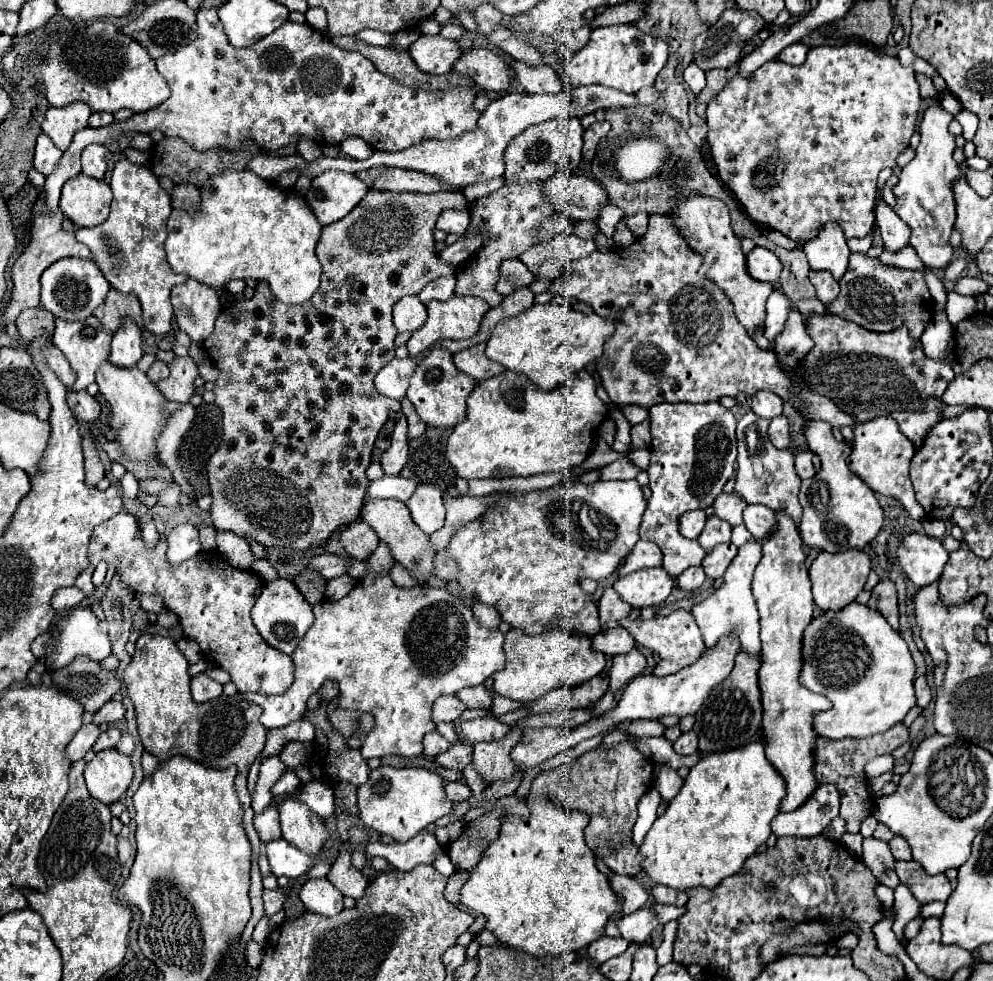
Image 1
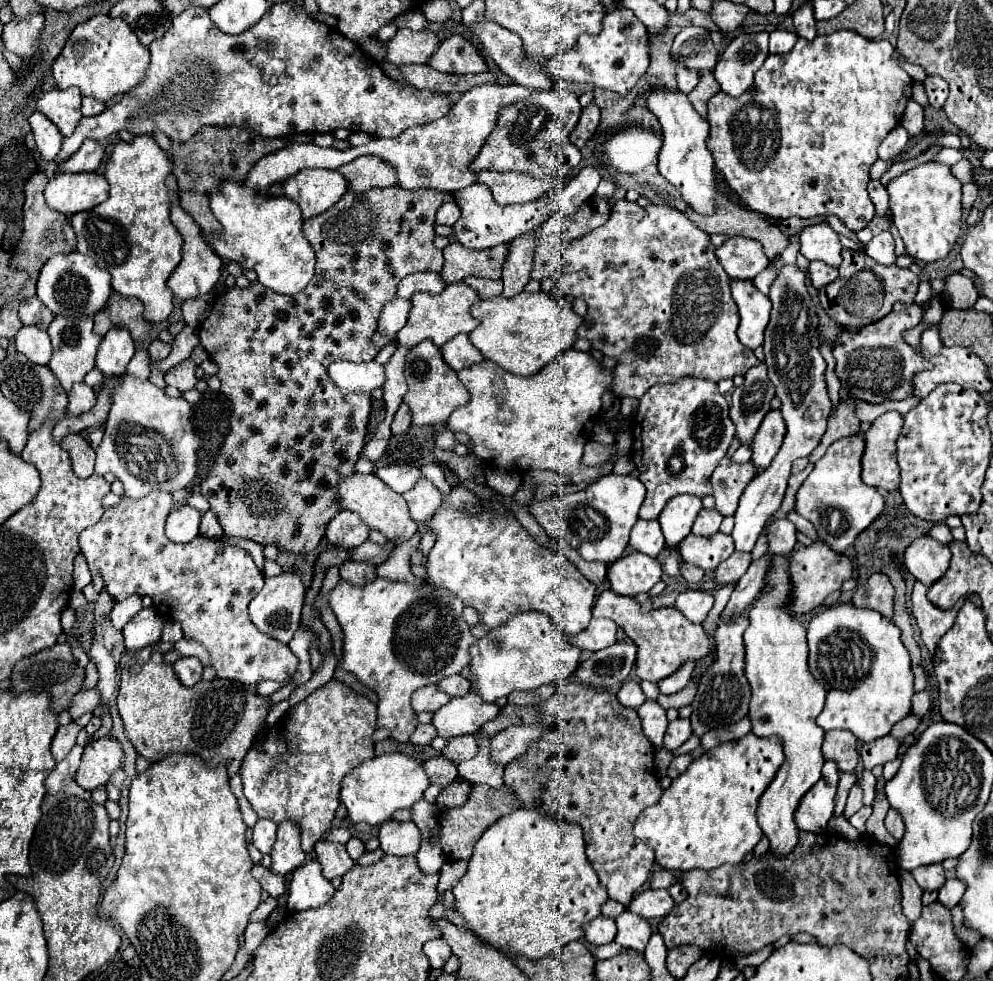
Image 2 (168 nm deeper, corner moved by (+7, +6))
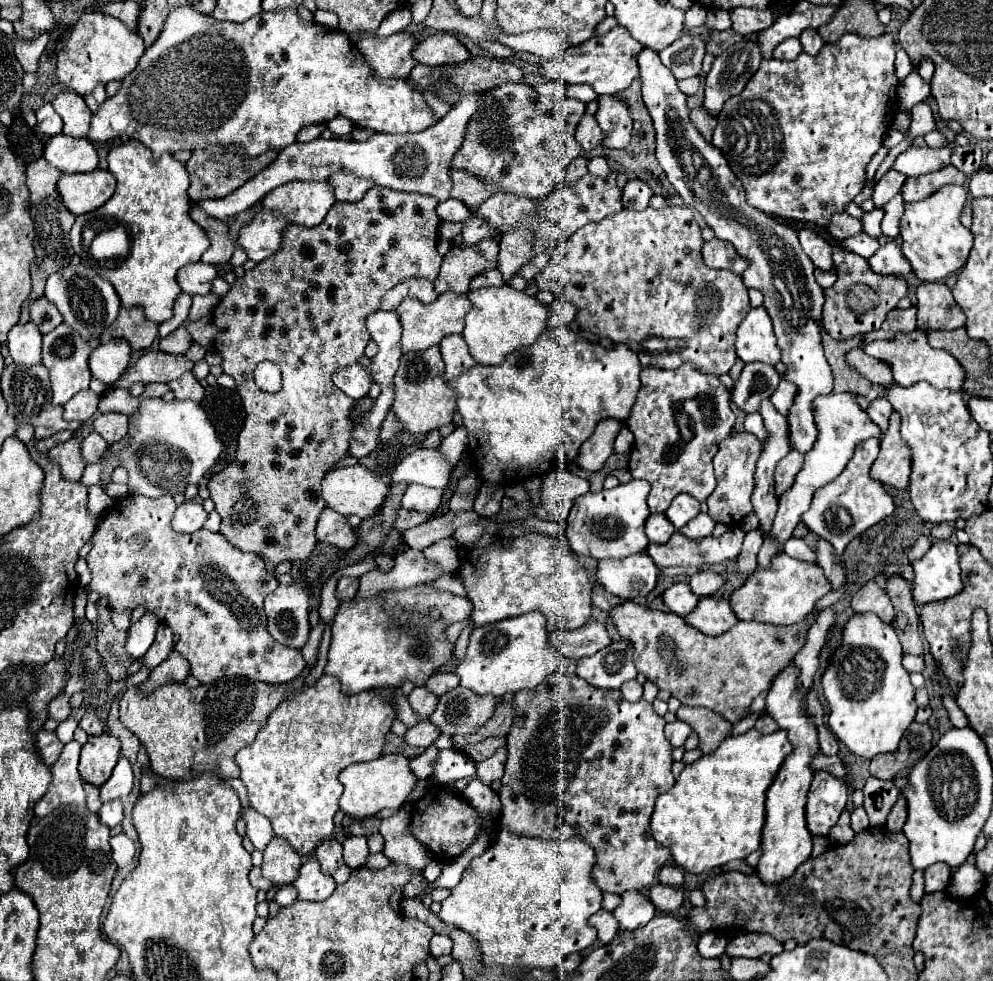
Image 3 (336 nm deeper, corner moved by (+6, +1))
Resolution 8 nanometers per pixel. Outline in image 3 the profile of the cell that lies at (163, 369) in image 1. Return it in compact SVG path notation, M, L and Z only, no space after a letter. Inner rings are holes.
M180 325L168 337L158 341L160 351L168 351L168 353L174 353L174 355L186 353L190 349L190 345L192 345L192 337L190 337L190 333L188 333L188 329L184 325Z

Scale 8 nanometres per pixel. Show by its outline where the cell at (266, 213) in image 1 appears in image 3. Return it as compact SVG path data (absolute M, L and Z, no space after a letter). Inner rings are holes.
M262 209L252 223L244 225L238 237L238 243L246 249L248 259L260 263L272 257L282 245L282 231L286 227L286 219L276 215L274 211Z

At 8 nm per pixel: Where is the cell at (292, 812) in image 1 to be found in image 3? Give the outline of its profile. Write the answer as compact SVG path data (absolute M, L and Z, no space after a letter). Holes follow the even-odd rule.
M272 837L264 849L264 861L260 869L262 875L270 879L274 887L280 887L296 881L300 865L302 865L300 855L284 839Z

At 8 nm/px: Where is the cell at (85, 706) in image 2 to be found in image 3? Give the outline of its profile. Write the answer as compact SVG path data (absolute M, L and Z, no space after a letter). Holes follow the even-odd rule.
M60 693L52 699L52 703L48 705L48 717L52 717L54 721L64 721L66 717L70 717L70 703L68 703L68 695Z

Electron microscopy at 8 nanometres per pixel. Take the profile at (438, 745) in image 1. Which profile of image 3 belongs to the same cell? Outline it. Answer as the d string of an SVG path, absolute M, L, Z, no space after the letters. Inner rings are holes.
M422 721L422 723L416 723L414 727L408 727L408 731L404 733L404 741L408 745L414 745L414 747L422 747L426 749L428 745L434 743L434 739L440 735L438 727L432 723L432 721Z

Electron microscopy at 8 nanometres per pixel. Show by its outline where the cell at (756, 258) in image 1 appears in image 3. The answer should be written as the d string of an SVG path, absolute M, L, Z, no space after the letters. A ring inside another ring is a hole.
M710 239L702 245L702 259L710 269L730 269L738 275L746 269L746 261L736 253L732 243L720 241L720 239Z

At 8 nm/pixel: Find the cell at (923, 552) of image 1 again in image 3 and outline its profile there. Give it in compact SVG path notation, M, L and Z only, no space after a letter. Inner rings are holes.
M936 541L922 559L912 563L912 569L912 595L918 605L950 599L964 589L958 549L952 541Z

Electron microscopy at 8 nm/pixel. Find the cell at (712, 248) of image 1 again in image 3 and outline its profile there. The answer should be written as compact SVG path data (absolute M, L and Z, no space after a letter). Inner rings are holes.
M764 307L752 309L750 315L740 323L736 331L736 355L744 363L752 361L762 361L770 365L780 363L782 351L776 345L772 321Z

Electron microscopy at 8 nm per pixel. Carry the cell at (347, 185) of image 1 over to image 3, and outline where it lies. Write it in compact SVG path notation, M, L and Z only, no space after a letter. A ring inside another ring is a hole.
M290 181L270 191L262 207L286 215L288 223L312 227L324 221L328 209L334 205L332 187L328 181Z

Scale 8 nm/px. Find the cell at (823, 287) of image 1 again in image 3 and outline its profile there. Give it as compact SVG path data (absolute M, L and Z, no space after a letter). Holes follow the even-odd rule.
M834 267L828 269L828 271L816 269L816 281L818 281L818 285L824 287L824 289L826 289L826 287L832 287L834 281L836 281L836 271L834 271Z

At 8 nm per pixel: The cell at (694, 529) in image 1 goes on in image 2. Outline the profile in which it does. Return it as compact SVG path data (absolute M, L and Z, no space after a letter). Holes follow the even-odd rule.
M677 496L665 506L665 510L659 514L659 524L665 534L667 548L677 546L689 532L691 526L701 510L701 498L693 496Z

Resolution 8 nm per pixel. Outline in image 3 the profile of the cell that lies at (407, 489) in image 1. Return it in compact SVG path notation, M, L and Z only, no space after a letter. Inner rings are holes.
M422 447L402 459L402 463L392 473L392 483L420 483L420 485L444 489L448 485L450 471L452 471L452 467L450 467L448 459L440 453L440 447Z

